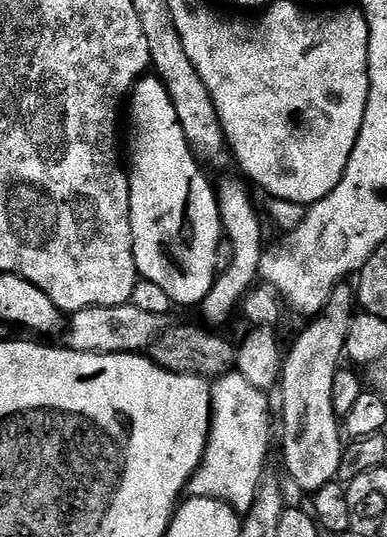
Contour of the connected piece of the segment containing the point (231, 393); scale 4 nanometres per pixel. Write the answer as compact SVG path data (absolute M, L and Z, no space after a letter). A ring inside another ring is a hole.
M237 372L223 374L213 383L210 391L210 436L201 464L190 477L185 493L191 498L218 498L226 502L239 516L244 516L256 500L256 492L264 481L262 473L266 470L266 461L270 458L270 420L271 407L267 391L248 384L244 376Z

